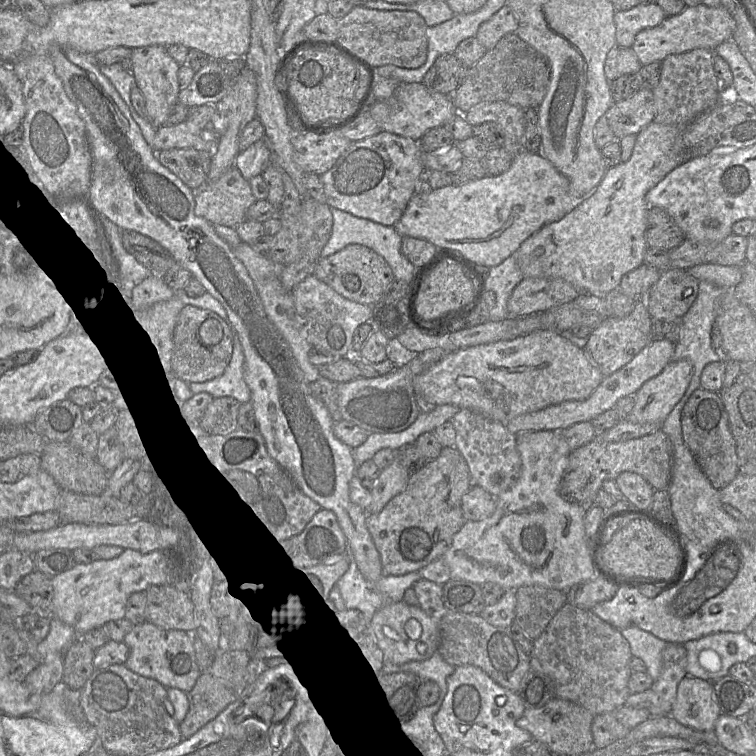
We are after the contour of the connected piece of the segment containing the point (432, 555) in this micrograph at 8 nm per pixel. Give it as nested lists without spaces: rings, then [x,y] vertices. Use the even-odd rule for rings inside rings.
[[[443,447],[439,456],[429,460],[420,470],[410,474],[409,480],[398,495],[376,514],[367,514],[366,527],[379,552],[382,575],[399,576],[418,572],[431,562],[441,558],[449,549],[454,535],[466,522],[462,512],[462,497],[472,486],[469,467],[456,447]]]

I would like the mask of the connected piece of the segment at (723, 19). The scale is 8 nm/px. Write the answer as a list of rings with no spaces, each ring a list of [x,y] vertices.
[[[701,3],[694,7],[686,6],[680,14],[667,16],[659,25],[641,30],[631,48],[643,66],[694,49],[714,50],[724,41],[732,39],[734,30],[735,21],[722,6],[708,7]]]

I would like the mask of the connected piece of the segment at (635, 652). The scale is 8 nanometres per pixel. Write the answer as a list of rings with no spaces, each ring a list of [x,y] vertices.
[[[628,627],[620,632],[629,642],[632,655],[645,662],[647,673],[656,681],[661,673],[662,653],[667,642],[638,627]]]

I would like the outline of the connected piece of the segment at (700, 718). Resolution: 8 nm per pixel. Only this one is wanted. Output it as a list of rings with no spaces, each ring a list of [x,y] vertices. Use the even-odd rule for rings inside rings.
[[[693,676],[684,677],[678,685],[671,715],[695,730],[714,731],[721,712],[712,682]]]

